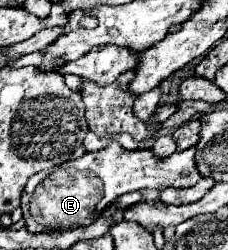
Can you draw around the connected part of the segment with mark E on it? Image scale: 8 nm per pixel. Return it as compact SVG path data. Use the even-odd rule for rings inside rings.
M112 141L106 149L100 149L94 153L84 153L80 159L70 159L50 171L40 171L28 179L28 183L22 191L22 213L24 213L24 221L28 225L28 231L30 233L52 233L52 231L66 231L66 229L90 225L120 195L130 193L130 191L140 191L144 187L156 189L156 191L166 189L166 187L192 187L202 179L202 175L196 169L196 163L194 163L194 153L196 153L196 149L190 147L182 153L174 153L172 157L160 161L160 159L154 159L154 155L148 149L128 151L128 149L122 149L116 141Z

